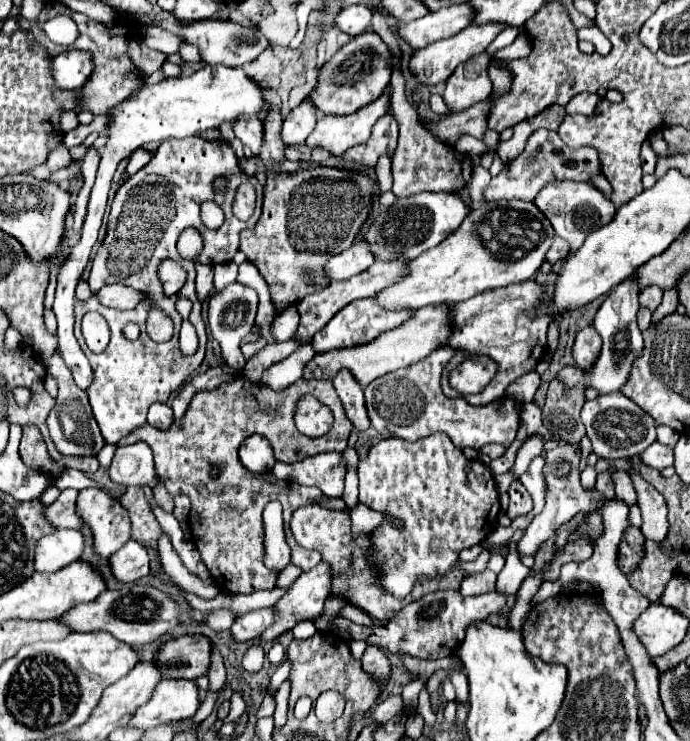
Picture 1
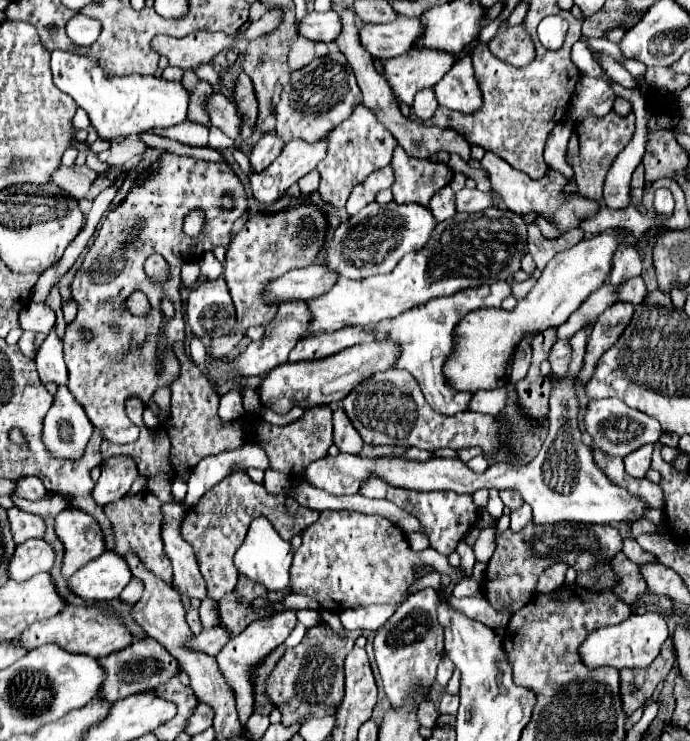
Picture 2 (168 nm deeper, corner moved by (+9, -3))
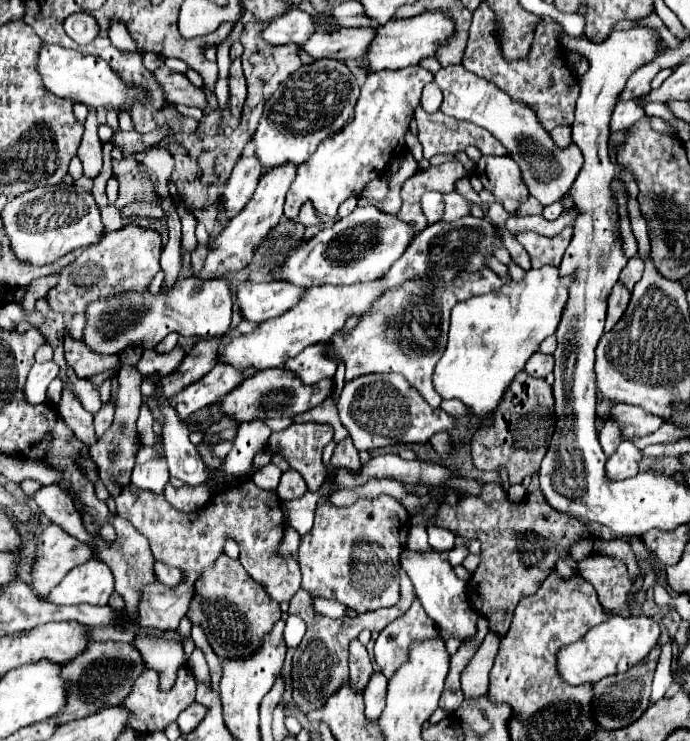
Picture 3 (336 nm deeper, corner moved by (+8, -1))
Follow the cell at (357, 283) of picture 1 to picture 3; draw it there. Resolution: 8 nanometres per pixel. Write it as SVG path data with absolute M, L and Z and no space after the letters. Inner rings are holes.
M217 364L209 374L205 374L195 384L183 388L179 394L171 398L171 404L179 412L183 420L187 420L193 412L201 410L203 406L209 406L217 400L221 400L225 394L233 392L247 376L251 376L255 370L233 370L233 366L221 366Z

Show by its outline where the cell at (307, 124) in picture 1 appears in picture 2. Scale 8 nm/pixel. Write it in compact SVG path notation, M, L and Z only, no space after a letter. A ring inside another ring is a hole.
M270 132L266 136L262 136L250 152L250 168L252 172L262 172L264 168L268 168L272 164L272 160L276 160L276 156L282 152L282 144L280 140L276 140L276 134Z

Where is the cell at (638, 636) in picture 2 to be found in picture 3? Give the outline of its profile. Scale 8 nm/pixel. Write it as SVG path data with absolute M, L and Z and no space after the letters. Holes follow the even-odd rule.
M611 616L607 622L591 628L581 640L563 646L557 654L557 668L561 678L571 684L579 686L585 682L599 682L605 676L625 672L633 668L653 646L657 646L661 636L661 626L647 616L629 616L629 618L617 618Z

